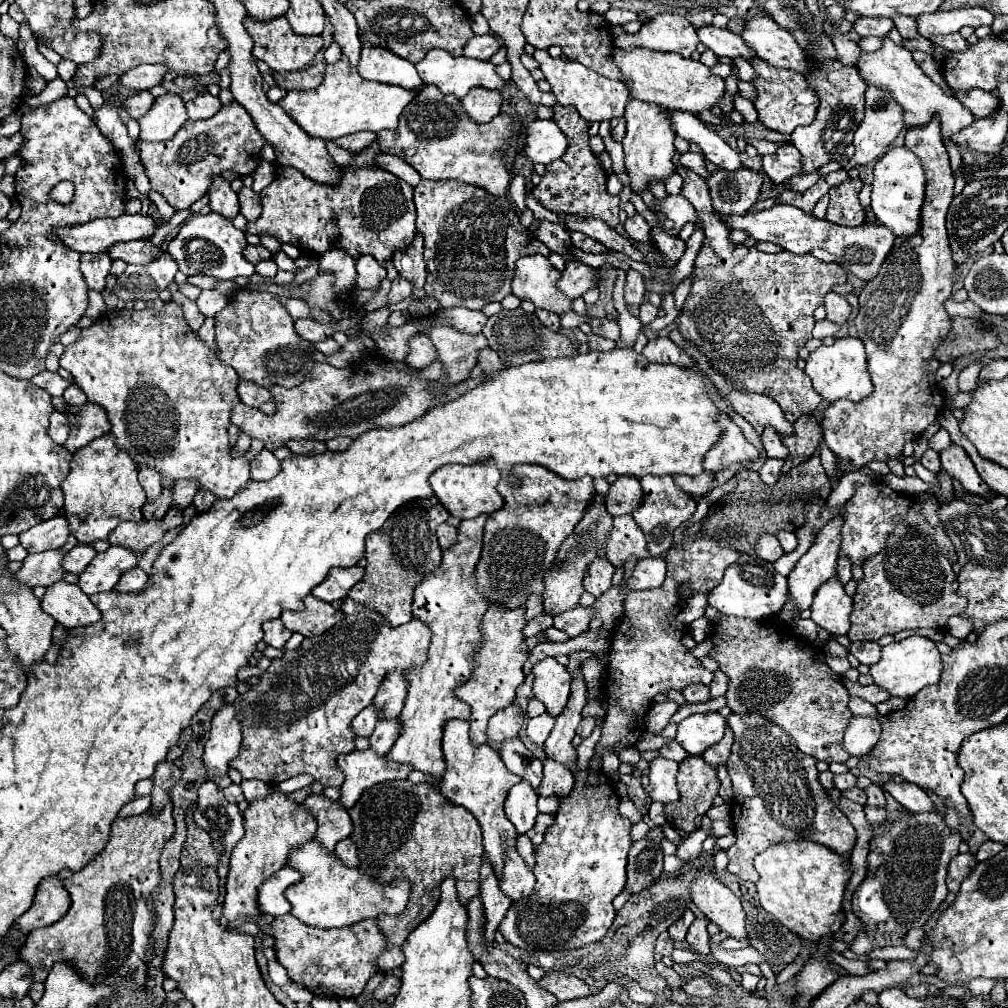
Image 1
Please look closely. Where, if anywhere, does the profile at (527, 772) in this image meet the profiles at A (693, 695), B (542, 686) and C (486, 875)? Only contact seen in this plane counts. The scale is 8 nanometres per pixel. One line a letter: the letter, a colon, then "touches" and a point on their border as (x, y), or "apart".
A: apart
B: apart
C: apart

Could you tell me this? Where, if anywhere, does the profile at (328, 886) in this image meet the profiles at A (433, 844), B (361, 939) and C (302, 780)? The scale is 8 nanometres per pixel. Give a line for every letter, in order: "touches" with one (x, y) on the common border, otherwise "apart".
A: touches (381, 883)
B: touches (328, 928)
C: apart

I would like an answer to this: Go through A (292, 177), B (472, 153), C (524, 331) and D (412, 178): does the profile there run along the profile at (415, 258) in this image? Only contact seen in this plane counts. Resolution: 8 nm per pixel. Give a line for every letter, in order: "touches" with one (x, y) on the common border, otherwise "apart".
A: touches (405, 249)
B: apart
C: apart
D: apart

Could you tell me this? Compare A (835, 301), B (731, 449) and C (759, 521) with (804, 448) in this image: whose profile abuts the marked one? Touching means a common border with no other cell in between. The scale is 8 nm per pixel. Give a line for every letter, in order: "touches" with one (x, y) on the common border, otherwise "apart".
A: apart
B: apart
C: touches (801, 462)

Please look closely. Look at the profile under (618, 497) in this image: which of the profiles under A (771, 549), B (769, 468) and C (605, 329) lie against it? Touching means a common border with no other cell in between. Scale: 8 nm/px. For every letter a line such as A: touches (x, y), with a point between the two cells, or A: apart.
A: apart
B: apart
C: apart

